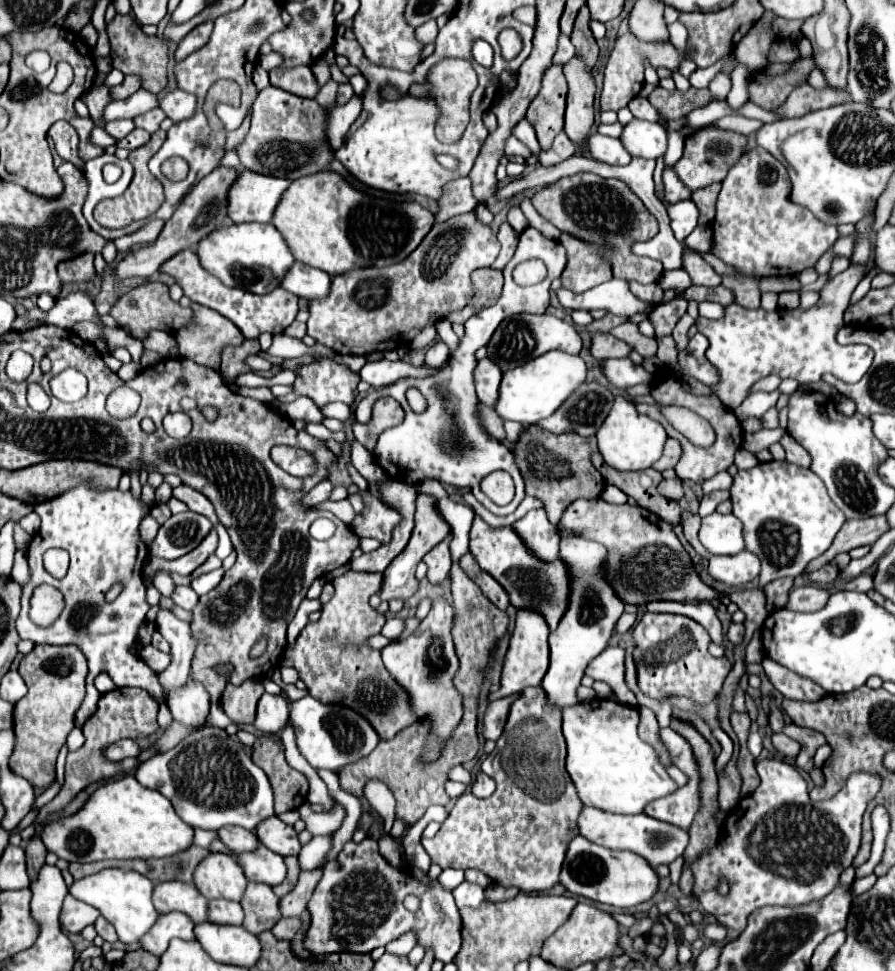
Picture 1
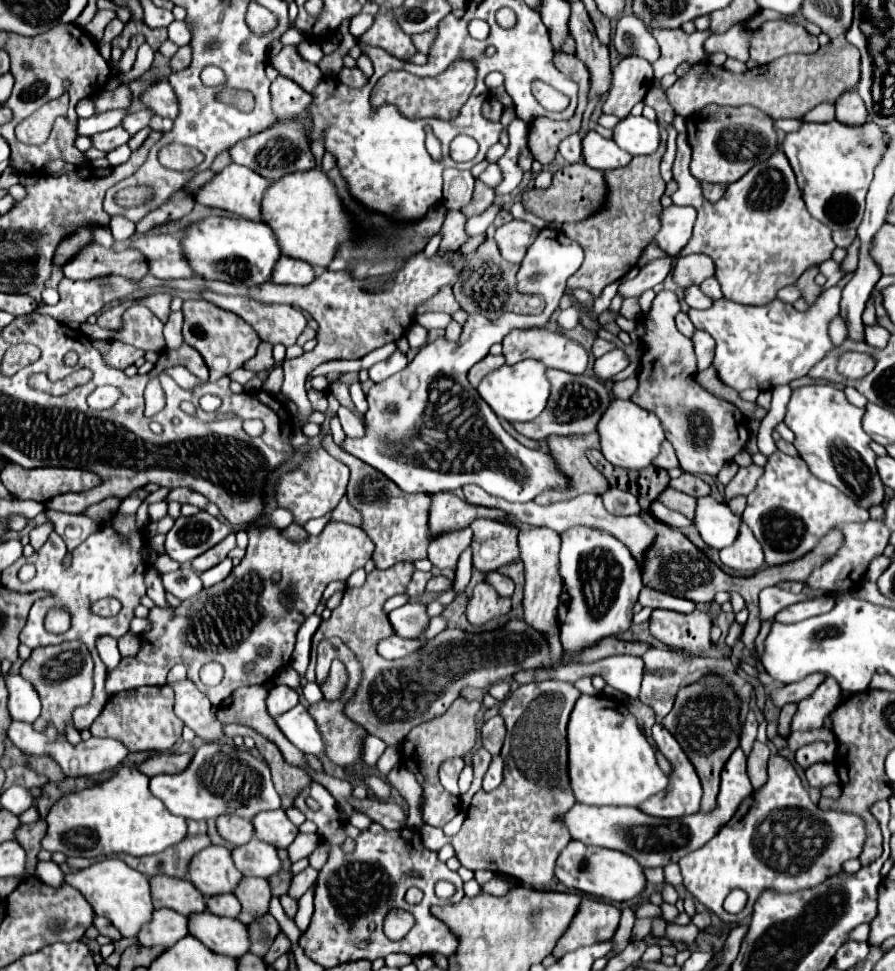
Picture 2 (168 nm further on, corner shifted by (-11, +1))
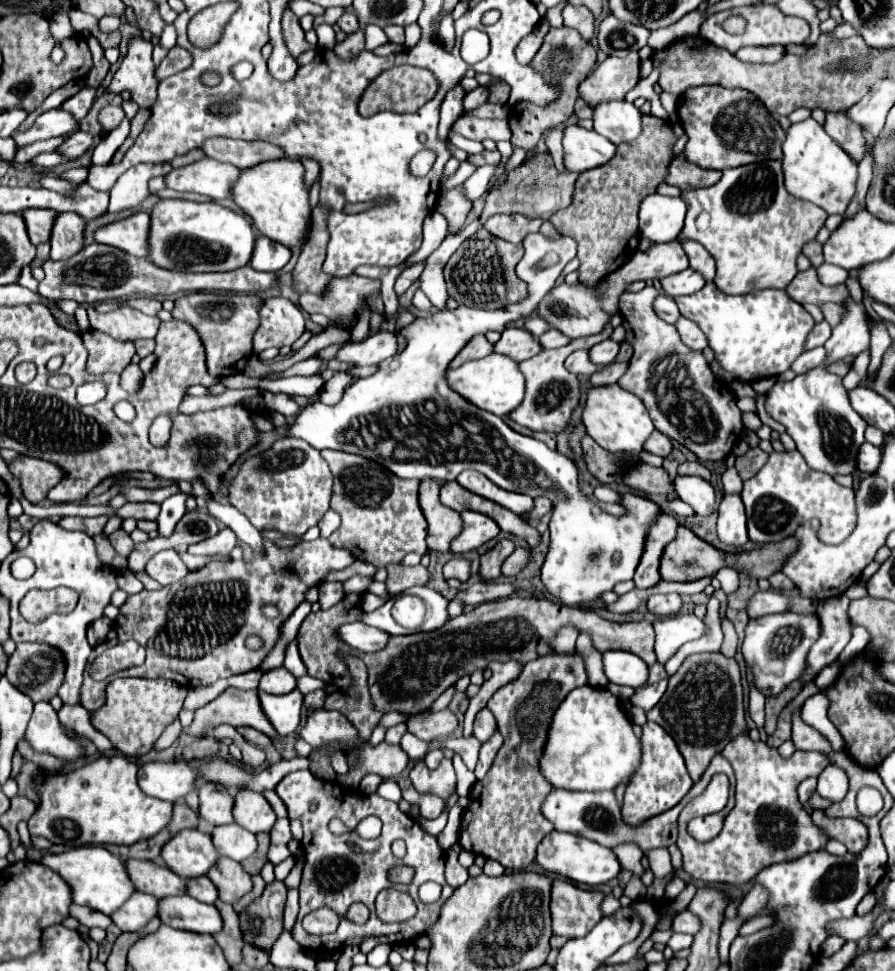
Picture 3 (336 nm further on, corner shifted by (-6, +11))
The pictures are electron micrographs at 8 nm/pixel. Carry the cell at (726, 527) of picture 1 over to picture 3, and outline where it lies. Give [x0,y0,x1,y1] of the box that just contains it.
[674,476,716,516]

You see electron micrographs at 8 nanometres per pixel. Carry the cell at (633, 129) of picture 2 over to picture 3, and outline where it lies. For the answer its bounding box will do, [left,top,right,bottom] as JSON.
[594,100,642,142]

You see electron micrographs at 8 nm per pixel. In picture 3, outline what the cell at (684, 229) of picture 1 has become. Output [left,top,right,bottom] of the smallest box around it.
[640,194,686,244]

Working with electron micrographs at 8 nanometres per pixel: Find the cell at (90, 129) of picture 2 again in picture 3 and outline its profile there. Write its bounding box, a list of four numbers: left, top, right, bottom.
[14,108,80,148]

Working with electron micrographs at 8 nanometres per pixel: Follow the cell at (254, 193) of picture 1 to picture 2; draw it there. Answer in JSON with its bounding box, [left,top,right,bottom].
[195,164,271,220]

